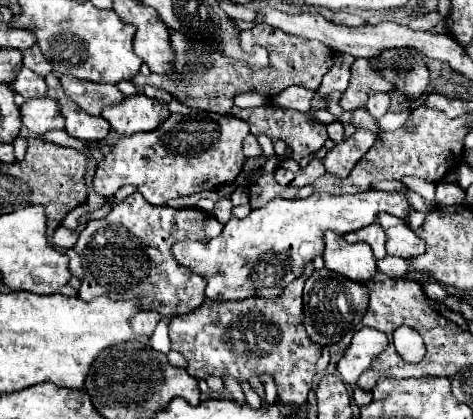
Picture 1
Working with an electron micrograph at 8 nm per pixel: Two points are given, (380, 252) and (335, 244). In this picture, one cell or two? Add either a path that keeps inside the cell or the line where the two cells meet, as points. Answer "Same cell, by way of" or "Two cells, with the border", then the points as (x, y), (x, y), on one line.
Two cells, with the border (343, 235), (346, 242), (352, 244), (365, 242), (369, 244), (377, 261)

